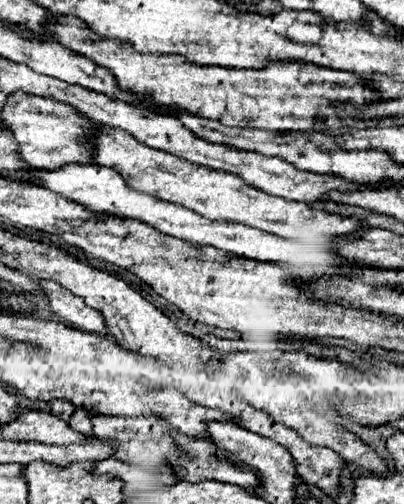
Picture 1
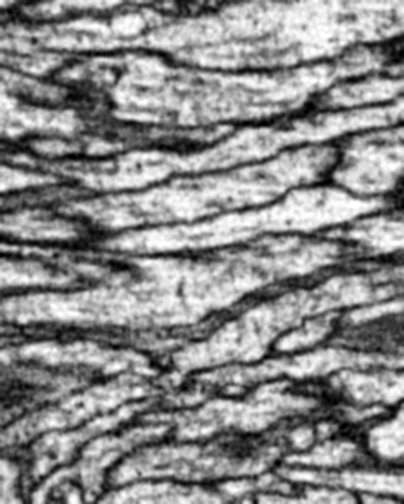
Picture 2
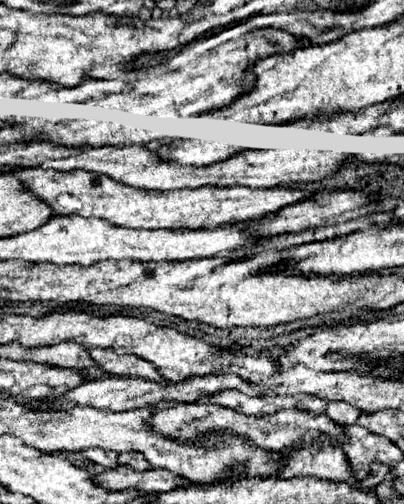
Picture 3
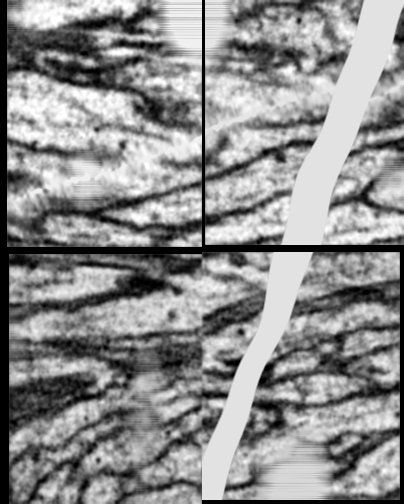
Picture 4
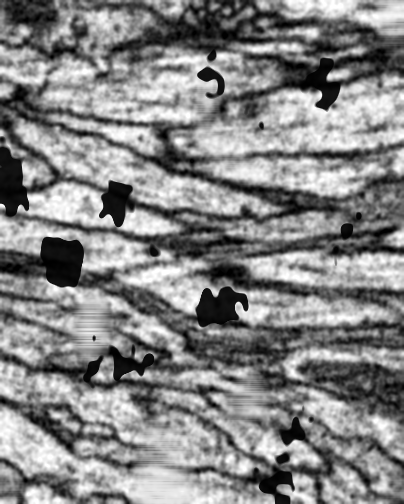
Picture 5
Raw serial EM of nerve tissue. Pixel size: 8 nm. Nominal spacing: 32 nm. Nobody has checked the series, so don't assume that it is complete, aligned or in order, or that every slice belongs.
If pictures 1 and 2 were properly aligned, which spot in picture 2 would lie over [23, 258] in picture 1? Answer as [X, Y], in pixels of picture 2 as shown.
[370, 290]

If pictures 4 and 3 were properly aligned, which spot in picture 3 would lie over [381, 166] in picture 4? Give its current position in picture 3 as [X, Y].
[26, 185]

